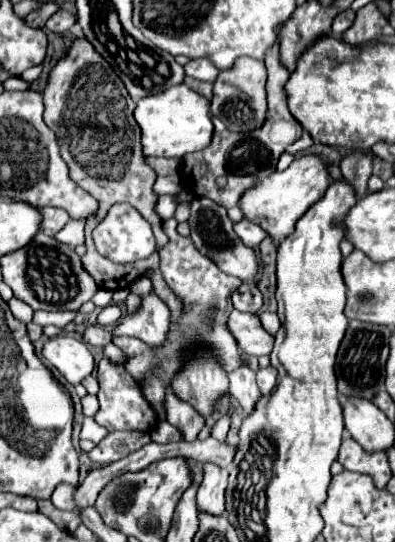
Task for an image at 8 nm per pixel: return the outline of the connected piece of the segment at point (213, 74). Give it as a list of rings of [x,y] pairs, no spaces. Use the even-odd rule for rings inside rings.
[[[193,59],[185,65],[185,75],[193,77],[193,79],[199,79],[199,81],[209,81],[213,83],[219,75],[217,67],[213,67],[213,63],[209,63],[207,59]]]

